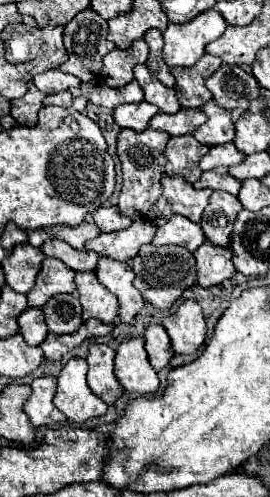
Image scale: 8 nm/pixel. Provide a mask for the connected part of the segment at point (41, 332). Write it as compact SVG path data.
M26 308L18 316L18 326L20 326L20 334L24 336L28 346L40 346L48 334L44 314L40 308Z

